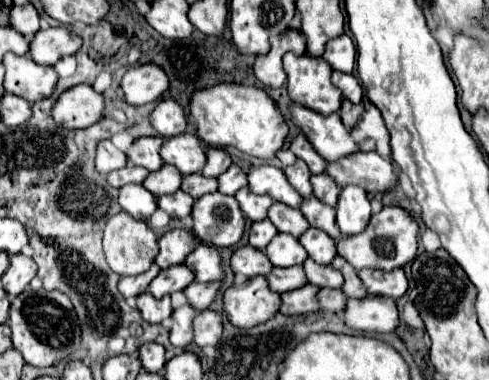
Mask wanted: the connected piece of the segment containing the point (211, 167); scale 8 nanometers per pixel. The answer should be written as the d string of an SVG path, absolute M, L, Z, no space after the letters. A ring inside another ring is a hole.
M209 147L209 149L205 151L205 155L207 155L207 163L205 163L203 171L201 171L205 177L217 177L217 175L221 175L223 171L227 171L229 165L231 165L231 157L229 157L223 149L213 149L213 147Z

